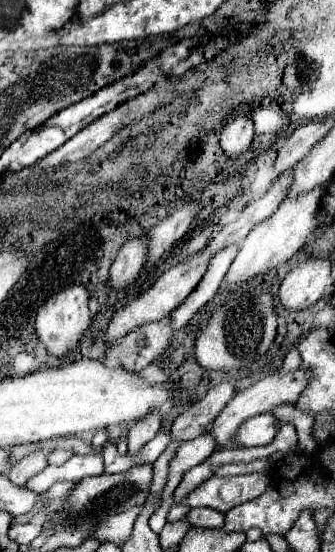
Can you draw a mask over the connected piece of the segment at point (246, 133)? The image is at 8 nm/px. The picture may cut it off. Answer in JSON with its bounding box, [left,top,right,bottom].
[221,115,253,157]

